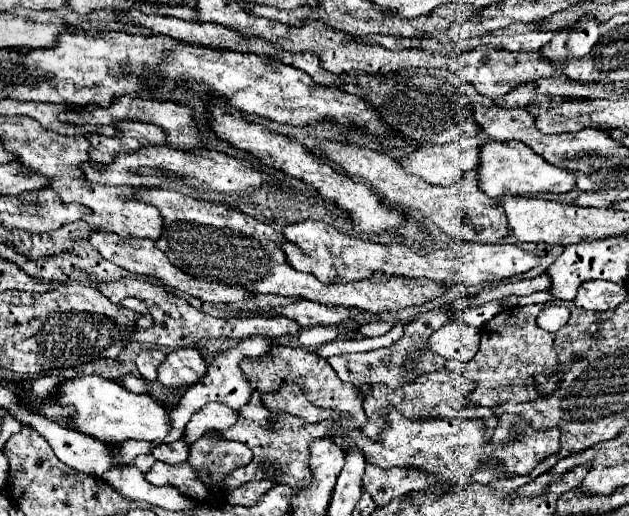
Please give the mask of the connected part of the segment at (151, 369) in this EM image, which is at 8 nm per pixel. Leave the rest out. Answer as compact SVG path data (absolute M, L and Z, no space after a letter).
M145 348L137 356L137 370L145 380L157 380L157 368L161 364L161 358L157 358L157 354L161 354L161 350Z

